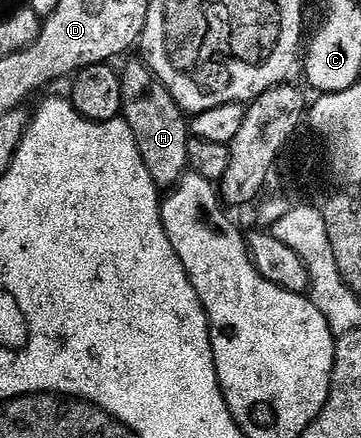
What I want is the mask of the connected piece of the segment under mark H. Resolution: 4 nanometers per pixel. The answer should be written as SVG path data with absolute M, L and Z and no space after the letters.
M135 57L131 63L121 64L122 77L122 113L121 118L132 129L136 137L136 145L140 149L140 157L144 157L144 165L148 165L148 173L152 173L152 181L160 189L173 189L187 174L188 141L192 132L187 112L182 110L168 93L168 89L152 73L152 69L141 58Z

